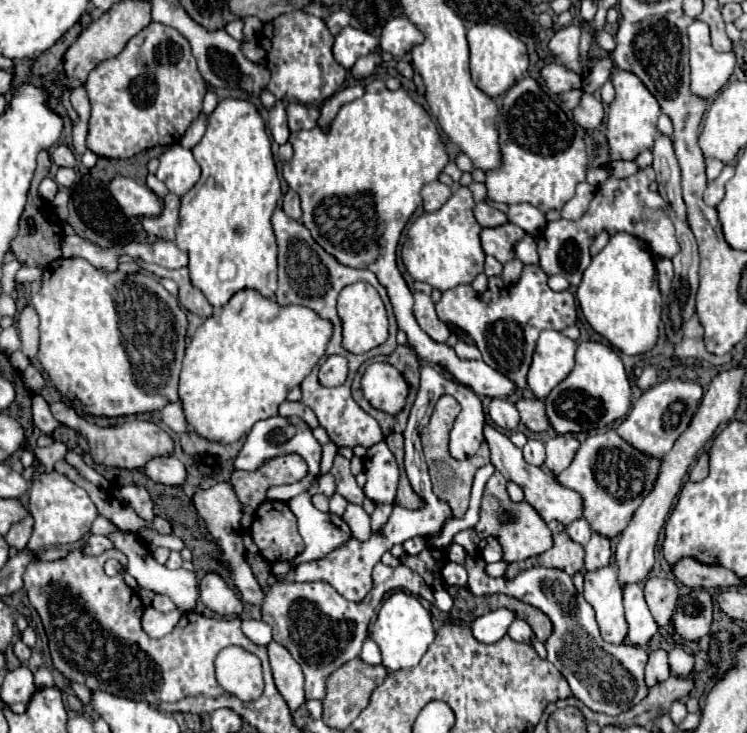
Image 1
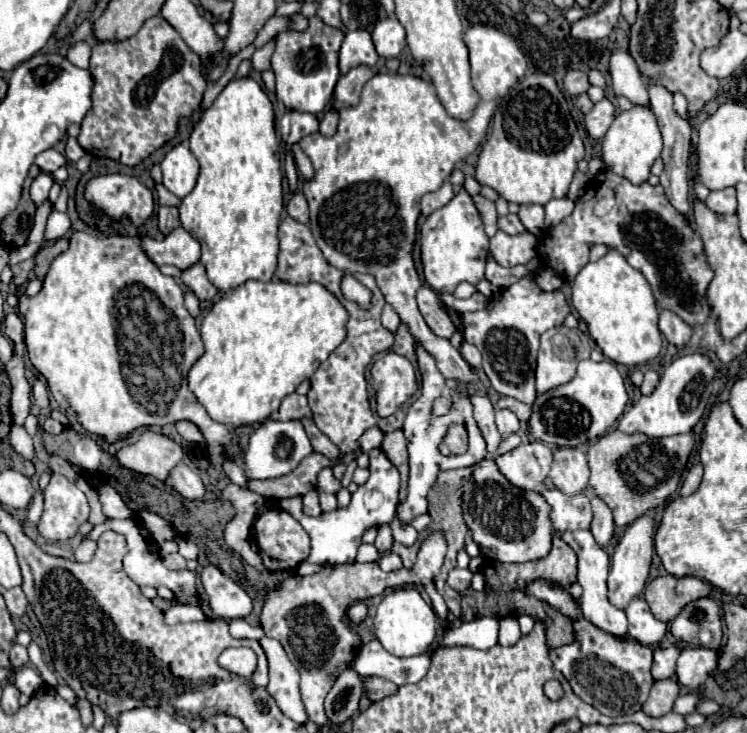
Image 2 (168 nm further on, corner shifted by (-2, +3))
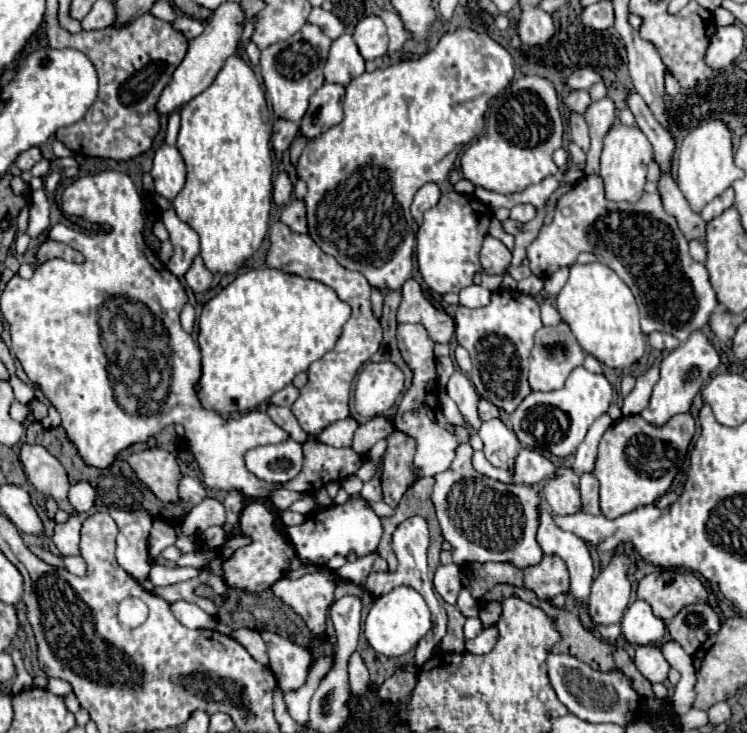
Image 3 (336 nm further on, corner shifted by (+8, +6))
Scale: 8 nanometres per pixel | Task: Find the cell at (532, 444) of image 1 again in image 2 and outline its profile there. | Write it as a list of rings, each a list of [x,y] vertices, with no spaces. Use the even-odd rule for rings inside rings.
[[[524,440],[518,448],[498,456],[494,462],[510,484],[522,490],[538,490],[548,476],[552,448],[538,440]]]

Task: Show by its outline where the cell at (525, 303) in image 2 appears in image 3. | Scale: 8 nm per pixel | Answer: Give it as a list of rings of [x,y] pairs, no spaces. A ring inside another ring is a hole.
[[[494,291],[486,307],[470,309],[458,305],[456,341],[468,349],[472,357],[472,383],[480,397],[490,399],[496,407],[512,413],[518,403],[530,393],[528,357],[534,345],[534,333],[542,327],[538,303],[520,291]]]

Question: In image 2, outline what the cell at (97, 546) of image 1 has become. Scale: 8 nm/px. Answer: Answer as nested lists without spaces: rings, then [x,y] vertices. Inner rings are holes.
[[[84,540],[84,542],[76,548],[74,556],[76,556],[76,560],[78,560],[78,562],[90,562],[90,560],[92,560],[92,556],[94,556],[94,550],[96,550],[96,542]]]

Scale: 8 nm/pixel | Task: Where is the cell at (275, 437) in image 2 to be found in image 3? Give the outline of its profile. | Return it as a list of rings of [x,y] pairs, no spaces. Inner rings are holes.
[[[286,439],[276,445],[254,447],[246,451],[246,467],[252,475],[268,483],[284,483],[302,469],[302,445]]]

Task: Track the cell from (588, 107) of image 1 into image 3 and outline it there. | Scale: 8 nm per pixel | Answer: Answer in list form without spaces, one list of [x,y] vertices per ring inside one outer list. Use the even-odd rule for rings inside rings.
[[[604,97],[600,101],[594,101],[586,113],[584,119],[588,123],[590,129],[590,151],[588,151],[588,159],[586,159],[584,172],[586,175],[598,173],[598,161],[600,161],[600,151],[602,151],[602,139],[606,135],[606,131],[612,127],[616,115],[614,115],[614,103]]]

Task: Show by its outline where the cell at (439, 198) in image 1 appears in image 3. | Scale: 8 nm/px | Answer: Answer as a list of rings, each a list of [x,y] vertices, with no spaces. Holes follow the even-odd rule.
[[[426,183],[424,187],[418,189],[418,193],[414,195],[414,203],[412,203],[412,217],[416,219],[416,223],[422,223],[422,213],[434,207],[438,199],[440,199],[440,189],[436,183]]]

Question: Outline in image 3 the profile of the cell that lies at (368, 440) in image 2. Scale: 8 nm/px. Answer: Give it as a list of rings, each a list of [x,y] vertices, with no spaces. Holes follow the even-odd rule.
[[[348,417],[348,419],[342,419],[342,423],[334,423],[334,427],[326,427],[326,431],[318,435],[318,441],[332,447],[352,447],[352,437],[356,429],[358,429],[358,423],[352,417]]]

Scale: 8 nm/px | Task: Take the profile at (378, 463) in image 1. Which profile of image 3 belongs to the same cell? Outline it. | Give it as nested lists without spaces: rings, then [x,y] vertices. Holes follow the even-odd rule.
[[[352,495],[346,503],[342,505],[332,505],[326,509],[318,509],[306,517],[304,523],[300,525],[290,525],[286,527],[286,533],[290,541],[296,547],[296,555],[302,563],[312,563],[312,565],[326,565],[334,555],[348,555],[356,553],[358,557],[376,551],[378,541],[382,537],[382,523],[380,517],[374,513],[370,503],[360,497]]]

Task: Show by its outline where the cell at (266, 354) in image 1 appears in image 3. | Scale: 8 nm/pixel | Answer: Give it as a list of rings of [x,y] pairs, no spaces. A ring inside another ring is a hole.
[[[248,269],[246,273],[240,273],[228,287],[224,287],[216,297],[212,297],[204,309],[202,309],[202,315],[200,315],[200,321],[198,321],[198,345],[200,345],[200,351],[202,351],[202,377],[196,385],[196,395],[202,403],[204,409],[210,409],[210,411],[216,411],[224,417],[230,417],[232,413],[248,413],[248,411],[254,411],[258,409],[260,403],[266,403],[276,391],[284,389],[286,385],[292,383],[292,379],[306,371],[314,361],[318,361],[326,351],[330,351],[334,347],[334,343],[338,341],[340,333],[342,333],[342,325],[350,319],[350,305],[340,301],[338,295],[334,293],[334,289],[326,287],[324,283],[320,281],[314,281],[314,279],[302,279],[298,275],[290,275],[290,273],[284,273],[284,271],[278,271],[278,269]]]

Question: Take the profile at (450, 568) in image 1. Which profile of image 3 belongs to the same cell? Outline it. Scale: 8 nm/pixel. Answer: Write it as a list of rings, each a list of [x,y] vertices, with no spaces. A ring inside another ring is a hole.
[[[450,563],[450,565],[440,565],[436,569],[434,575],[434,587],[436,591],[442,595],[442,599],[450,605],[456,603],[458,591],[462,589],[462,581],[460,581],[460,567]]]

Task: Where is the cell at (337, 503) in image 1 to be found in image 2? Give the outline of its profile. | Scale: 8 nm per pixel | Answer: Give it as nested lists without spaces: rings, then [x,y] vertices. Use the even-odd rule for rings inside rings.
[[[318,490],[318,500],[320,500],[322,512],[332,512],[332,510],[336,510],[336,496],[334,496],[334,494],[326,494],[326,492]]]

